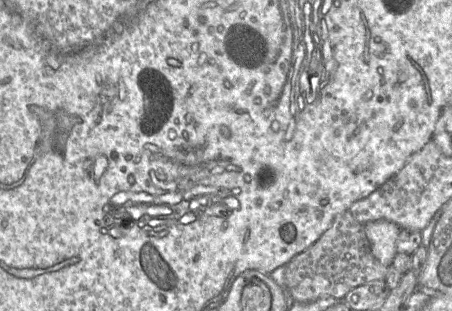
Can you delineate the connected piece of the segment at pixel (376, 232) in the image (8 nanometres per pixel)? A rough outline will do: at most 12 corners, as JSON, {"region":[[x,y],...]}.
{"region":[[387,220],[364,226],[372,254],[391,267],[402,229]]}

